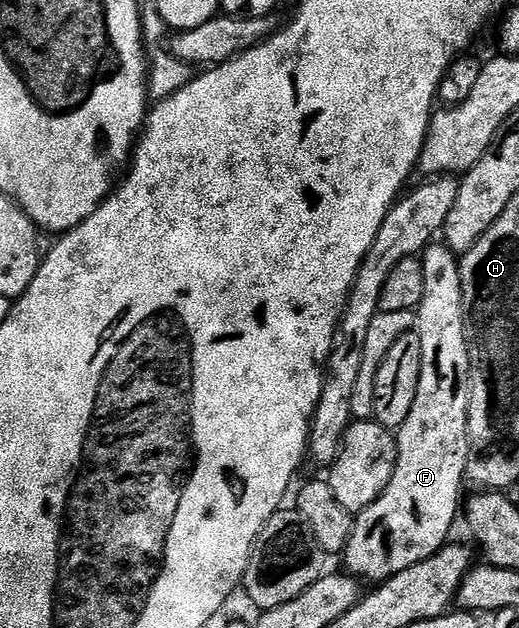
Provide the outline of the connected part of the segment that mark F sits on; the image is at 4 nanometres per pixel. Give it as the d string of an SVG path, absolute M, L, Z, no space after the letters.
M439 240L432 242L421 257L425 272L425 296L421 296L417 311L417 333L421 340L421 380L417 380L417 400L413 400L409 417L395 434L397 460L393 476L379 499L354 515L355 523L341 555L341 561L347 565L344 566L346 573L370 584L397 576L397 572L413 568L413 564L433 556L441 547L448 545L450 538L447 537L451 534L455 513L461 510L459 493L465 487L467 453L471 447L467 439L469 348L463 323L459 258Z

